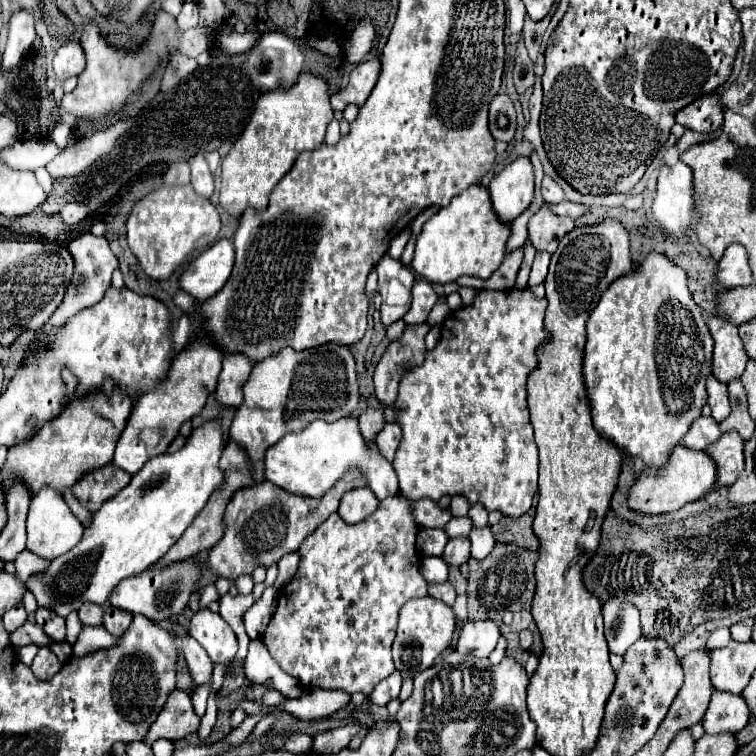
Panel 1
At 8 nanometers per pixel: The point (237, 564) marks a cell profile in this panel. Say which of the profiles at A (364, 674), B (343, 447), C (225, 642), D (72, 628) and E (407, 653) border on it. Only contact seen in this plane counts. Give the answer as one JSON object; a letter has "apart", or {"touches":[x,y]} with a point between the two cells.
{"A":{"touches":[315,529]},"B":{"touches":[341,478]},"C":"apart","D":"apart","E":"apart"}

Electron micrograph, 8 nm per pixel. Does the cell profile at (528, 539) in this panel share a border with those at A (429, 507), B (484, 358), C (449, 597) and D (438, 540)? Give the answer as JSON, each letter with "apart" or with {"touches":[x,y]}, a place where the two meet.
{"A":"apart","B":{"touches":[518,516]},"C":"apart","D":"apart"}

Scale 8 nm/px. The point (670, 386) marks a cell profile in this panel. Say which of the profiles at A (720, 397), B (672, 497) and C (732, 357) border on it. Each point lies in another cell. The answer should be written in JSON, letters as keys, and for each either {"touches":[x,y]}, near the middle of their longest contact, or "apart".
{"A":{"touches":[705,388]},"B":{"touches":[665,461]},"C":{"touches":[712,342]}}

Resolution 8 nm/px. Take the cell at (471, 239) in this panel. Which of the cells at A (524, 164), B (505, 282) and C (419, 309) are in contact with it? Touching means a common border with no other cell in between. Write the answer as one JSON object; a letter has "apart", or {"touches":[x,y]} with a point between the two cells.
{"A":{"touches":[493,209]},"B":{"touches":[482,278]},"C":{"touches":[425,279]}}

